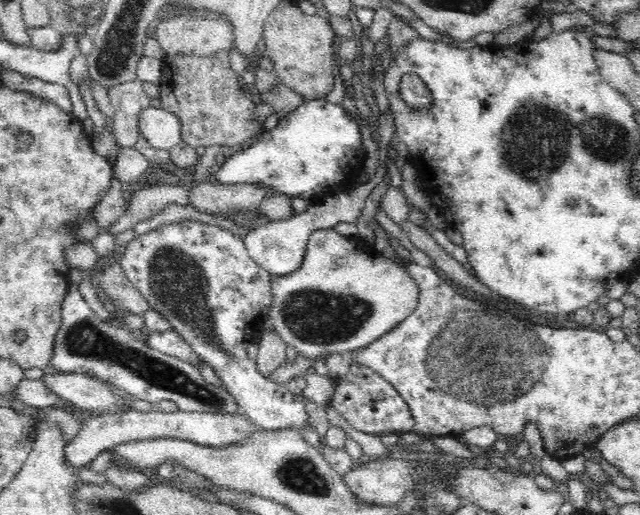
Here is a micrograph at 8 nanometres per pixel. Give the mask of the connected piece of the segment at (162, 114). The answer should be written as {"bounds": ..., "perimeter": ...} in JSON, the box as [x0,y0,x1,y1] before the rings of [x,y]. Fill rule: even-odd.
{"bounds":[138,105,182,150],"perimeter":[[[150,105],[138,114],[138,126],[150,146],[170,150],[182,141],[182,125],[177,114]]]}

